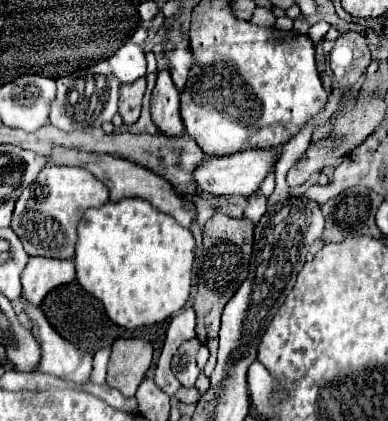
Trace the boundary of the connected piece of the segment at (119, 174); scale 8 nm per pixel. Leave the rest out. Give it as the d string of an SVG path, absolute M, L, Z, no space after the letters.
M54 145L52 153L48 157L48 163L52 165L76 165L76 167L90 167L88 171L92 175L96 175L110 191L110 201L120 201L124 197L138 197L144 199L148 203L152 203L158 211L172 215L180 225L190 227L196 211L194 205L192 207L184 207L182 199L178 195L172 195L172 187L168 187L164 183L164 179L160 179L158 175L152 175L152 171L148 171L146 167L140 167L128 159L110 155L110 153L96 153L96 151L84 151L78 147L62 147L62 145Z

